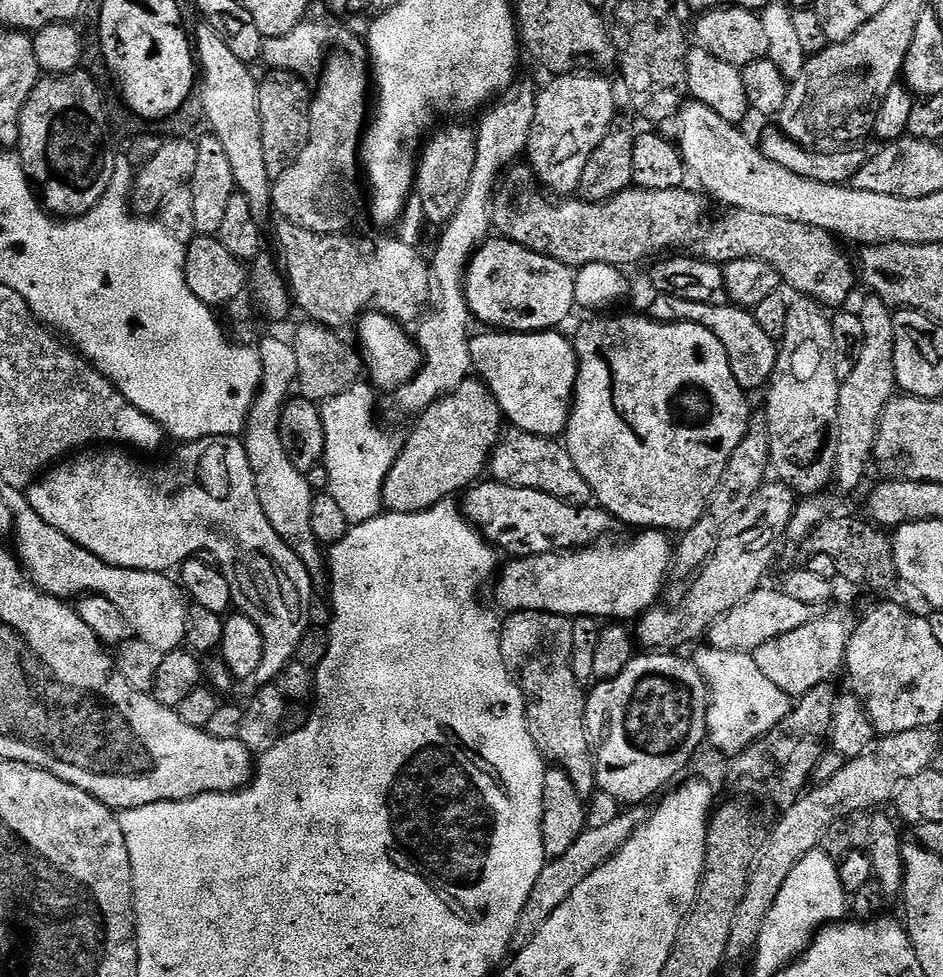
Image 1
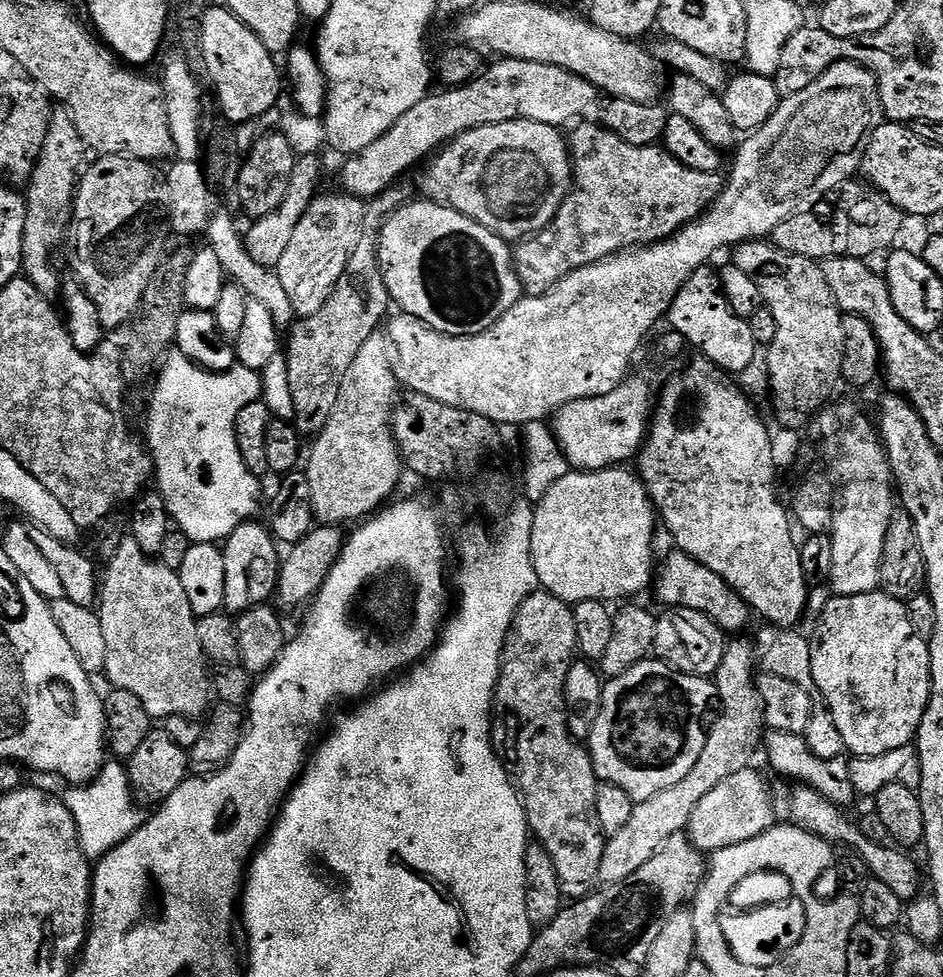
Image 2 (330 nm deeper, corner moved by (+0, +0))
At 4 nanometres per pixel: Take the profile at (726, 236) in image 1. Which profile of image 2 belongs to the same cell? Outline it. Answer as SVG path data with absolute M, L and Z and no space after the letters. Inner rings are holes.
M599 123L579 124L571 129L572 136L570 132L574 177L572 191L562 202L551 224L536 235L529 236L527 240L519 241L514 248L520 287L530 296L546 294L558 281L582 266L590 266L608 256L615 256L617 252L627 252L637 246L667 240L669 236L704 215L724 191L725 181L717 173L690 170L664 151L663 147L630 146L630 142L622 142L618 134L600 127Z

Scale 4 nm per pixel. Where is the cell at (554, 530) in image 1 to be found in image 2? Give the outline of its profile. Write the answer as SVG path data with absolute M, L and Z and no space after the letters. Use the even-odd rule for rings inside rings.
M672 550L672 553L662 560L654 572L654 593L656 592L662 603L668 604L664 606L669 609L689 608L704 612L706 618L714 621L725 634L743 633L740 631L747 626L748 619L753 619L754 613L727 582L718 578L718 574L714 574L714 570L709 570L708 567L702 566L702 562L679 550Z

